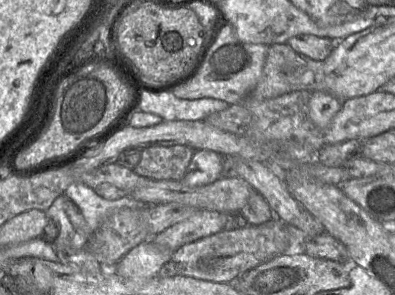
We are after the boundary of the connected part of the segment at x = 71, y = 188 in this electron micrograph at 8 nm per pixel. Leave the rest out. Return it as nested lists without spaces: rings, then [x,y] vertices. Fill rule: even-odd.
[[[83,183],[69,185],[64,191],[64,195],[79,208],[86,223],[93,231],[100,226],[109,213],[115,210],[151,206],[143,204],[131,196],[124,196],[115,200],[105,199]]]

